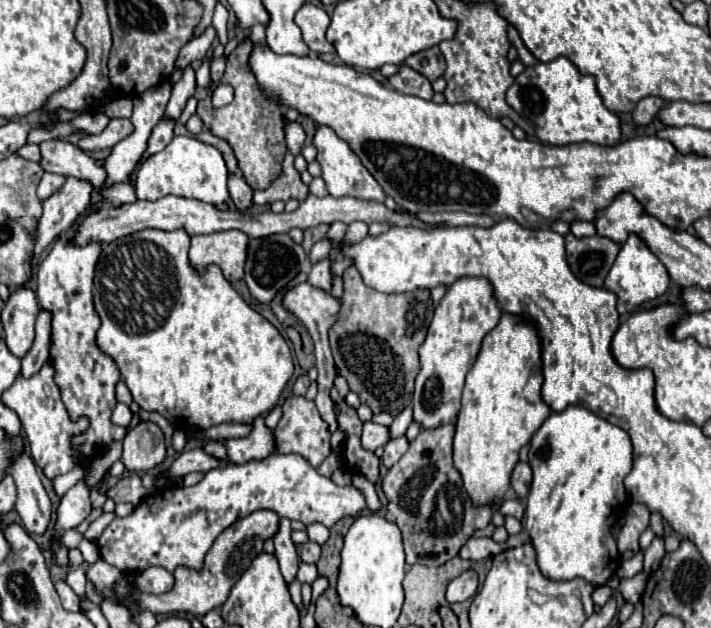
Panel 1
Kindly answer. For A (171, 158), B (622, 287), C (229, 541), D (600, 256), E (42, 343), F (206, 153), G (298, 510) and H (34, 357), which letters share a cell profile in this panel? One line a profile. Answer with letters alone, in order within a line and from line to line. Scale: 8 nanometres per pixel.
A F
B
C
D
E H
G

